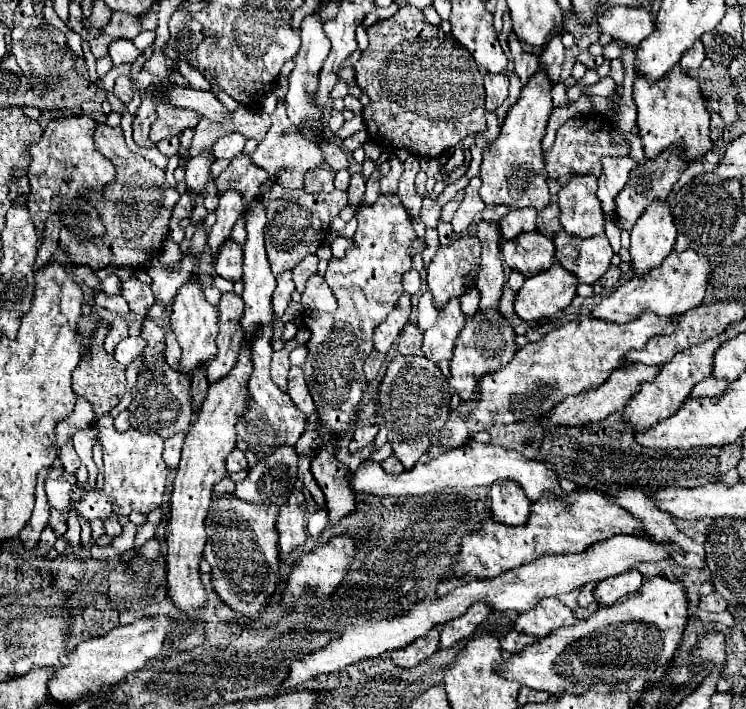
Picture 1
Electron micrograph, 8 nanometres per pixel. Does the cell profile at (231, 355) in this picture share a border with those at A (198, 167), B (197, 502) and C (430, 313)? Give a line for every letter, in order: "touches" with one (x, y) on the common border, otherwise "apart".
A: apart
B: touches (232, 369)
C: apart

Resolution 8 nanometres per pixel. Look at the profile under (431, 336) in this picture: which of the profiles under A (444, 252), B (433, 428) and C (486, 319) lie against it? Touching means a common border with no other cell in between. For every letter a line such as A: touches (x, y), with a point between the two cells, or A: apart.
A: touches (448, 301)
B: touches (430, 359)
C: touches (456, 337)

